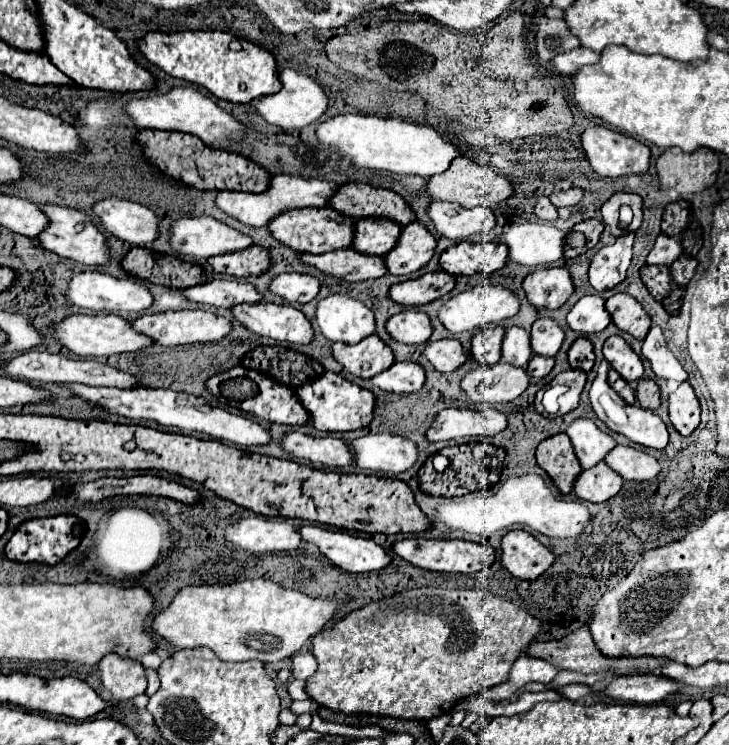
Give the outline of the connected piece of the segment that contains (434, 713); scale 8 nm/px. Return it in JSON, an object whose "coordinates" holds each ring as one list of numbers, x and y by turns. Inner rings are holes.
{"coordinates":[[422,587,422,589,408,589,408,591,400,591,394,593,386,599,380,601,372,601,356,611,350,611,348,615,344,615,338,623,334,623,334,627,320,631,314,639,312,639,312,655,318,659,318,671,314,673,314,677,310,677,306,683,306,693,318,703,324,705,332,711,340,711,346,715,352,713,370,713,370,715,378,715,378,717,392,717,402,720,429,720,431,718,440,717,444,713,450,713,454,709,454,705,458,705,458,701,462,701,468,695,476,695,492,685,498,685,502,681,508,679,510,675,510,667,516,661,516,657,524,651,526,645,532,643,532,639,536,637,536,633,540,631,540,621,532,615,528,615,526,611,522,611,520,607,516,607,514,603,490,593,490,591,474,591,474,589,458,589,458,591,450,591,450,589,432,589,432,587]]}

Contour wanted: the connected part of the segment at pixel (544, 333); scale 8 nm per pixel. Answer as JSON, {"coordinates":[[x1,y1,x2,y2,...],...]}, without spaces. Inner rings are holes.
{"coordinates":[[542,317,532,325,532,349,536,355,554,357,564,341,564,331,556,319]]}

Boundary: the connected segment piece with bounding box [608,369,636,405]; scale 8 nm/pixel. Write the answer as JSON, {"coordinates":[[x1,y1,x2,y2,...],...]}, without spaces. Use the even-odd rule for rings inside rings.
{"coordinates":[[610,369,610,373,608,373,608,383,610,383,610,387,614,387,614,391,616,391,628,405,634,405,634,403,636,403,634,387,632,387,628,381,624,381,614,369]]}

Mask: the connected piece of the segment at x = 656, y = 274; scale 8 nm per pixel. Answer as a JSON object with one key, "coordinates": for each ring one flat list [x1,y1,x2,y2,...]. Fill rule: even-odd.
{"coordinates":[[644,265,640,269,642,273,642,281,646,285,646,289,650,291,650,295,658,301,662,301,668,293,670,293,670,269,668,267,658,267,658,265]]}

